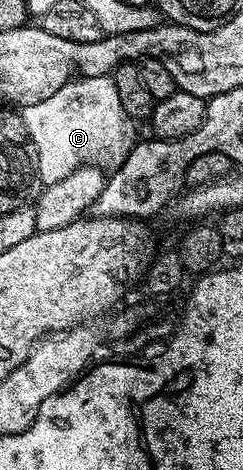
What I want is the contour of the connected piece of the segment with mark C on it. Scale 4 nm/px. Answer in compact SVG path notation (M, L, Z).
M104 75L67 81L52 97L21 108L20 114L34 143L38 178L46 185L63 181L79 167L96 166L111 173L128 157L136 142L130 128L132 120L120 105L114 80Z

